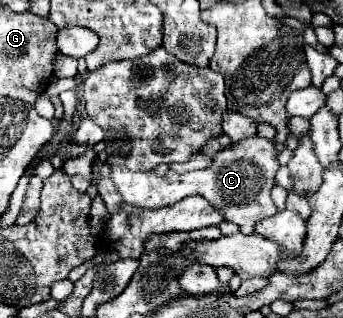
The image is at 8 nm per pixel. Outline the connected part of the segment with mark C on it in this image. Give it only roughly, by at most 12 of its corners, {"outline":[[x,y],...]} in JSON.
{"outline":[[252,135],[206,169],[164,175],[110,165],[128,205],[202,195],[242,233],[278,211],[272,141]]}

